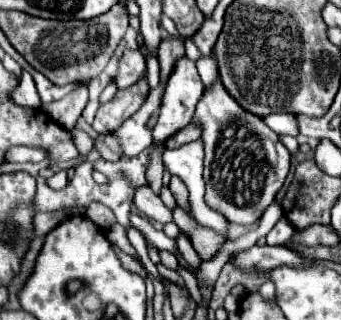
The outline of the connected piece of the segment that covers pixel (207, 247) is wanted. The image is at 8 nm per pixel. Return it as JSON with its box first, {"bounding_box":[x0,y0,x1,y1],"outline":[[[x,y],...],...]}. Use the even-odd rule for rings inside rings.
{"bounding_box":[173,205,225,261],"outline":[[[179,205],[173,211],[173,221],[181,229],[181,233],[185,233],[189,237],[189,241],[201,261],[213,259],[219,253],[221,245],[225,243],[225,237],[221,237],[221,233],[213,233],[213,229],[205,229],[193,217],[189,217],[187,211]]]}

